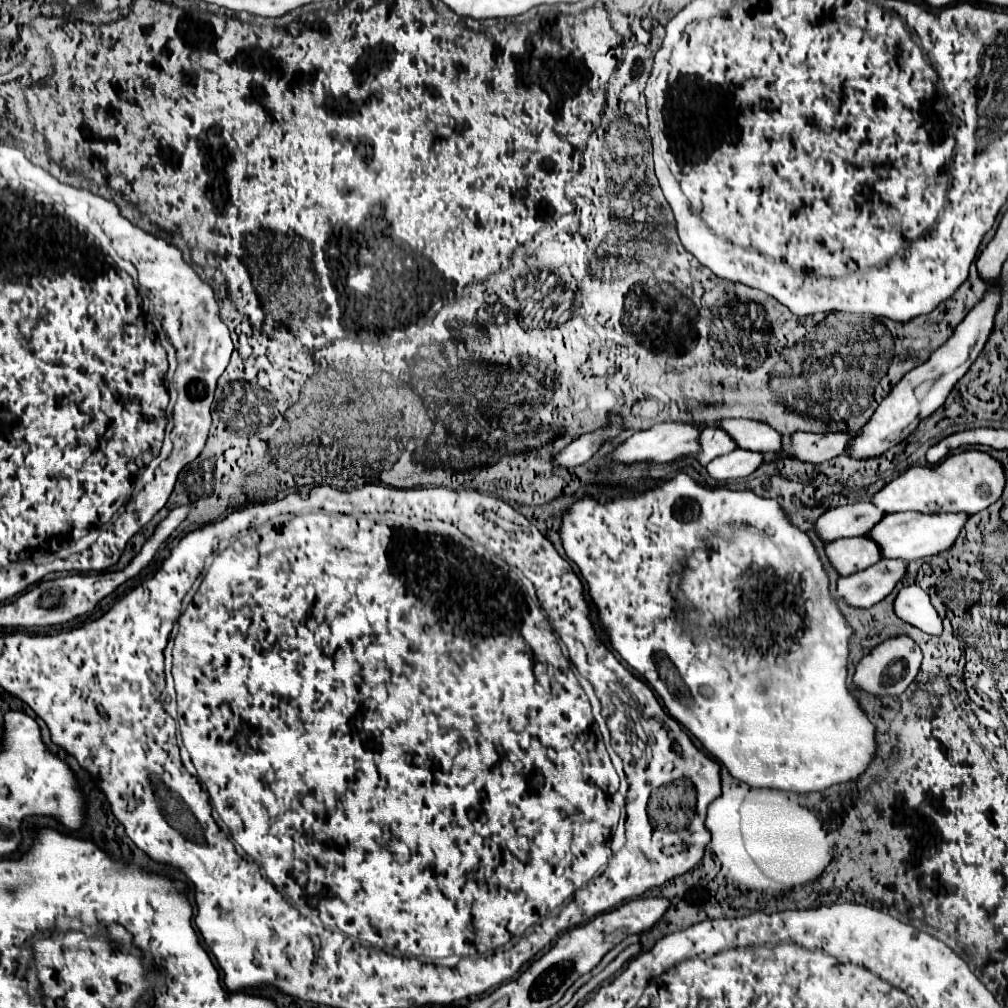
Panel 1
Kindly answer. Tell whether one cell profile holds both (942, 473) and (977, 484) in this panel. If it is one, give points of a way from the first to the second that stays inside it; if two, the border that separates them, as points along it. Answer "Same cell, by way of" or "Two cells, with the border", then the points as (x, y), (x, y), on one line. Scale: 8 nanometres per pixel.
Same cell, by way of (962, 471)

